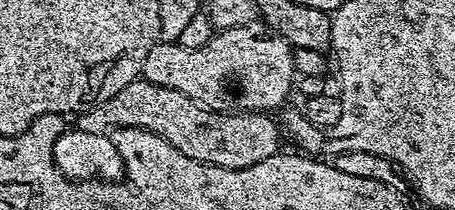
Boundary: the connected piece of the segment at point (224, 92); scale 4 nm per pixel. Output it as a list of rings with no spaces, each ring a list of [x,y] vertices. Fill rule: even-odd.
[[[239,27],[229,31],[213,34],[208,43],[191,51],[182,48],[177,42],[165,43],[157,41],[146,53],[146,61],[142,72],[143,78],[154,85],[162,85],[166,89],[174,89],[186,97],[190,97],[202,107],[212,111],[225,113],[264,113],[267,107],[280,109],[285,106],[284,98],[294,91],[294,51],[285,39],[275,33],[256,31],[252,27]]]

